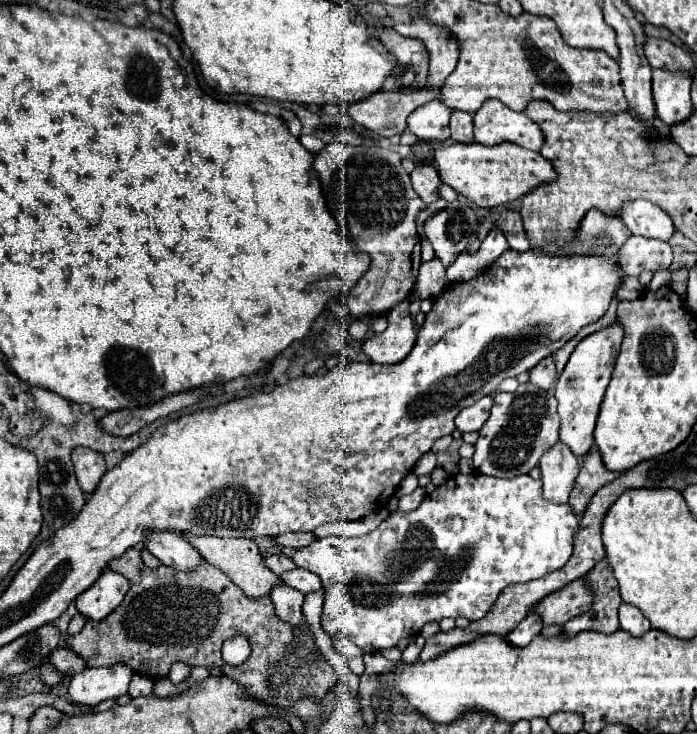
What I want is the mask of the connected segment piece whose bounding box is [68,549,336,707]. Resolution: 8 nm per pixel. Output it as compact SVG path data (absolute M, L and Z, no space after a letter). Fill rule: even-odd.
M128 549L122 557L113 559L109 563L109 568L129 580L130 591L126 593L120 607L114 609L106 619L102 619L98 623L88 619L82 633L78 633L76 637L68 637L68 647L74 647L74 651L78 651L78 655L82 655L90 663L90 667L110 667L110 665L122 663L122 665L128 665L134 673L146 675L156 681L168 679L168 671L170 671L172 663L176 663L176 661L182 661L190 667L196 667L196 665L202 665L206 669L220 667L230 679L234 679L238 685L242 685L248 695L252 695L254 699L260 699L264 703L274 701L280 707L292 707L292 703L296 703L302 697L310 697L310 695L314 699L324 699L328 689L334 685L334 679L336 679L334 669L326 667L326 681L310 681L310 683L306 683L306 689L302 689L302 691L294 691L292 683L282 685L280 689L270 687L266 683L266 675L270 673L270 663L274 663L274 659L278 659L278 655L282 655L282 647L290 645L290 639L294 639L294 627L290 627L288 623L282 623L282 619L278 619L270 599L246 597L238 585L234 585L220 569L212 567L210 563L204 561L198 567L198 571L192 571L192 573L174 571L172 567L166 567L166 565L160 565L158 569L148 569L140 559L140 549ZM236 635L248 637L248 641L252 645L252 653L242 665L230 667L222 661L220 649L226 639L236 637Z

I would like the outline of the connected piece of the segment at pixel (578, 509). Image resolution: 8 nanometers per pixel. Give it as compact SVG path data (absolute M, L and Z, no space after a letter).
M592 451L584 463L582 463L582 469L576 477L576 485L574 485L574 491L570 495L570 505L574 509L576 515L582 515L592 499L592 495L606 483L612 483L618 475L614 475L612 471L608 471L598 455L598 451Z

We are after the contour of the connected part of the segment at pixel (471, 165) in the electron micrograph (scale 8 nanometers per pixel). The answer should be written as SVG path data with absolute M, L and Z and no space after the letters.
M440 143L434 153L434 161L440 173L440 179L458 191L462 197L470 199L478 207L494 209L516 201L544 183L556 179L556 171L548 159L538 151L530 151L512 143L500 143L494 147L470 143Z

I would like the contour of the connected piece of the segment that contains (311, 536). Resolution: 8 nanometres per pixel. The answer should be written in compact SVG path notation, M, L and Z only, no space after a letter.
M313 532L280 533L280 535L274 537L274 543L280 545L280 547L290 545L294 549L300 549L300 547L310 545L316 539L317 536Z

